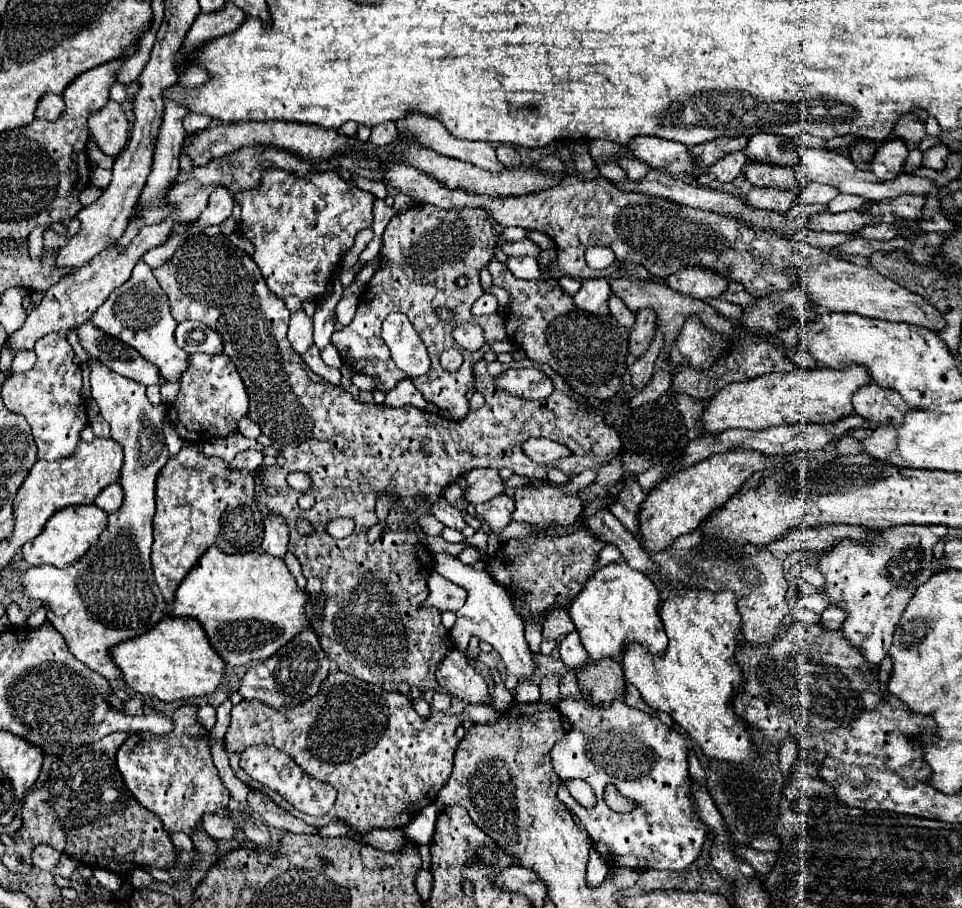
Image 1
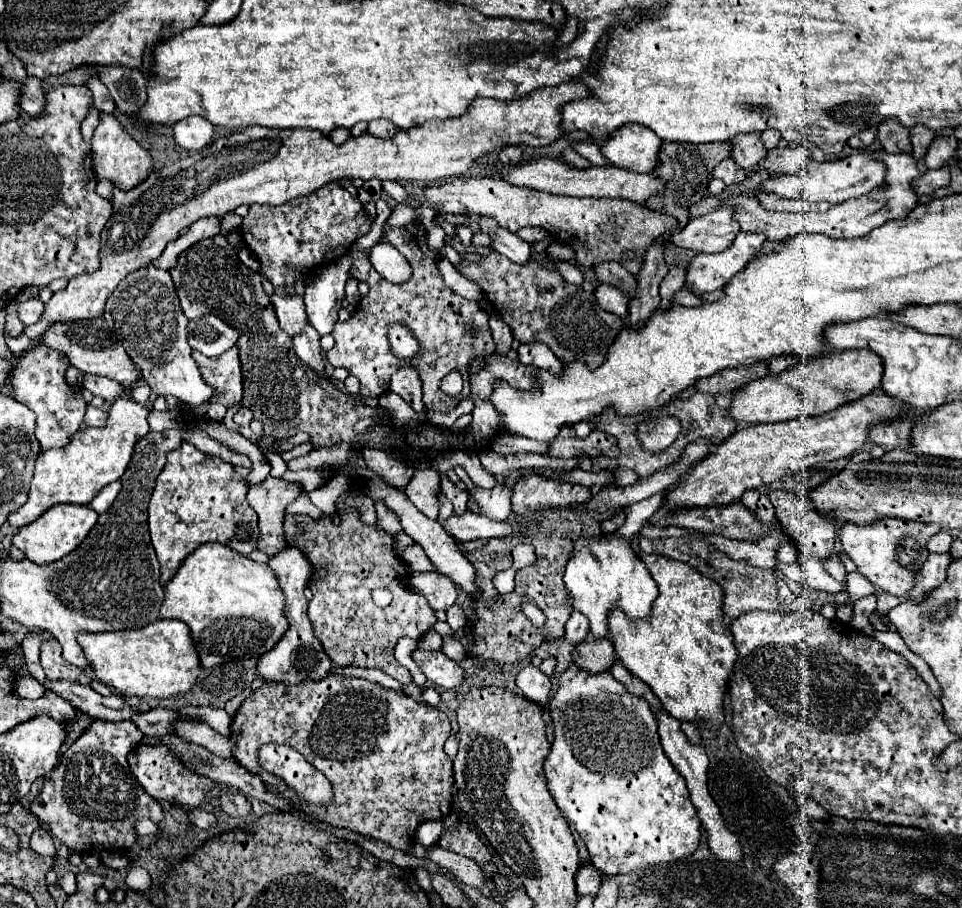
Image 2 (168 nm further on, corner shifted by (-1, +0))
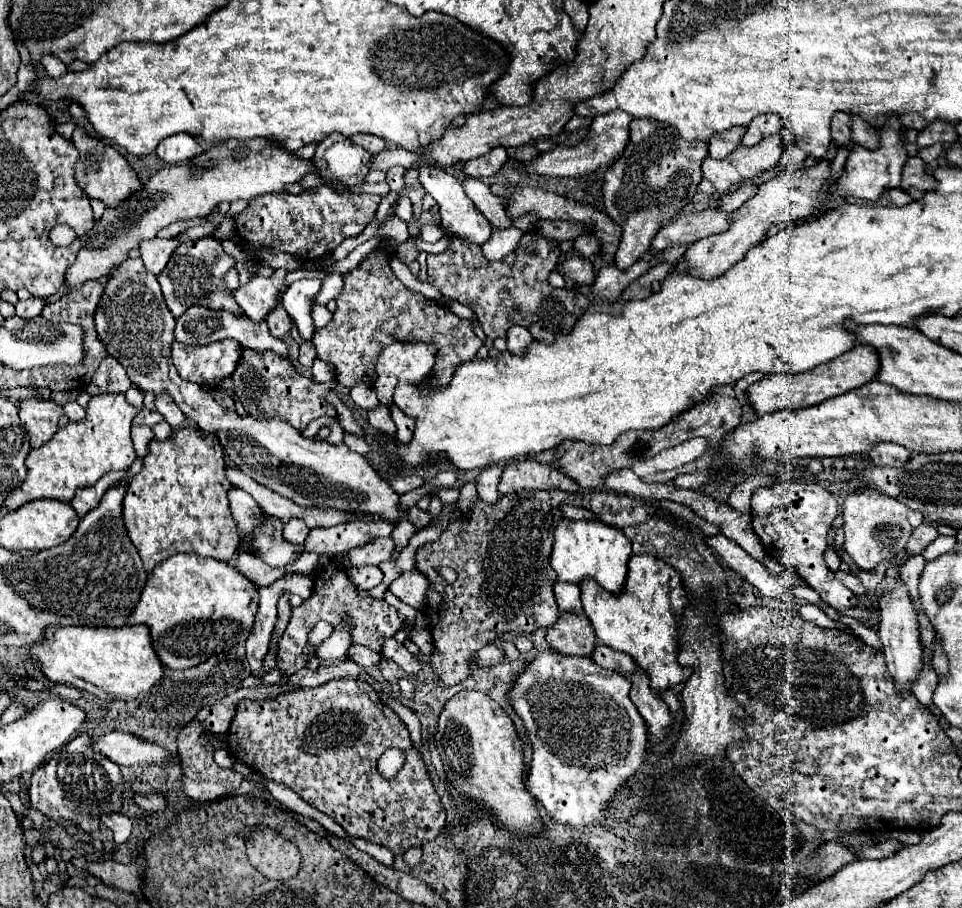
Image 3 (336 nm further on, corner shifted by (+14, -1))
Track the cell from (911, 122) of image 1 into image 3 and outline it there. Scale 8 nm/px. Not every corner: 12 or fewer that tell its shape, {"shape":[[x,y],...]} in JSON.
{"shape":[[850,116],[852,142],[878,148],[878,132],[860,116]]}

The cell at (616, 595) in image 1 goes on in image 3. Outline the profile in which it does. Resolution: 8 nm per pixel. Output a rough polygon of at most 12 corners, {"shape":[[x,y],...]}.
{"shape":[[562,518],[550,564],[558,580],[624,586],[630,540],[598,518]]}

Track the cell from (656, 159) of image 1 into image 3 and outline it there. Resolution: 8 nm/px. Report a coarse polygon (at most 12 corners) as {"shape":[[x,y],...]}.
{"shape":[[596,116],[586,142],[522,162],[536,176],[582,176],[614,164],[632,116]]}

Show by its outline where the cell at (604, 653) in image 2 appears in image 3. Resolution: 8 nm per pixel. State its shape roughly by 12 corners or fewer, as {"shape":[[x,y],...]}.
{"shape":[[560,614],[546,630],[554,650],[590,656],[598,642],[590,620]]}

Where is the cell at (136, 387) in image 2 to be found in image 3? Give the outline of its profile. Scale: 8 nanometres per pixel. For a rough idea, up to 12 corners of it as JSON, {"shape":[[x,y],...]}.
{"shape":[[106,356],[86,392],[126,392],[132,386],[126,368]]}

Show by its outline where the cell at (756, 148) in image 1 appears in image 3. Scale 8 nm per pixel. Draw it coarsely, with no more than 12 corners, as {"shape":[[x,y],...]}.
{"shape":[[776,114],[752,120],[742,146],[756,146],[760,140],[778,134],[782,128]]}

